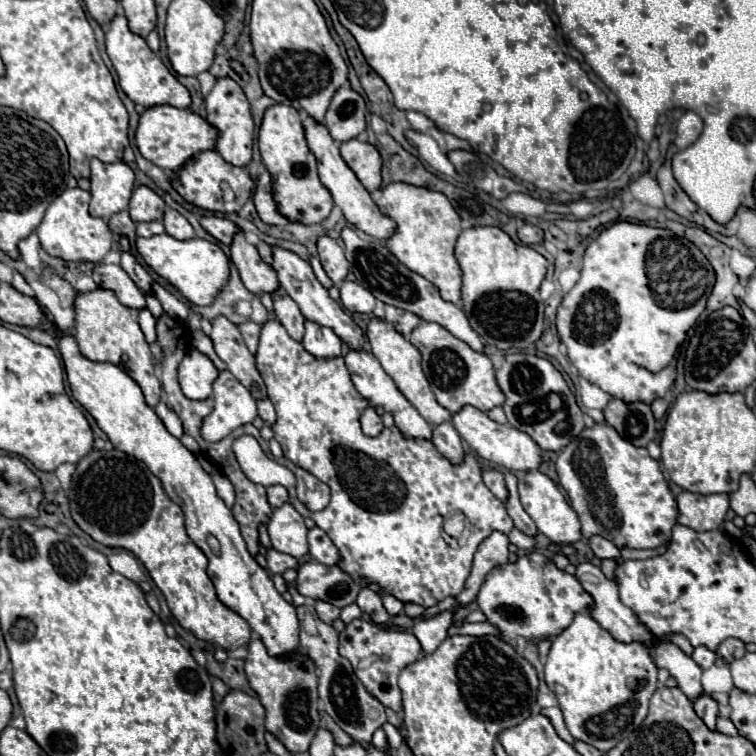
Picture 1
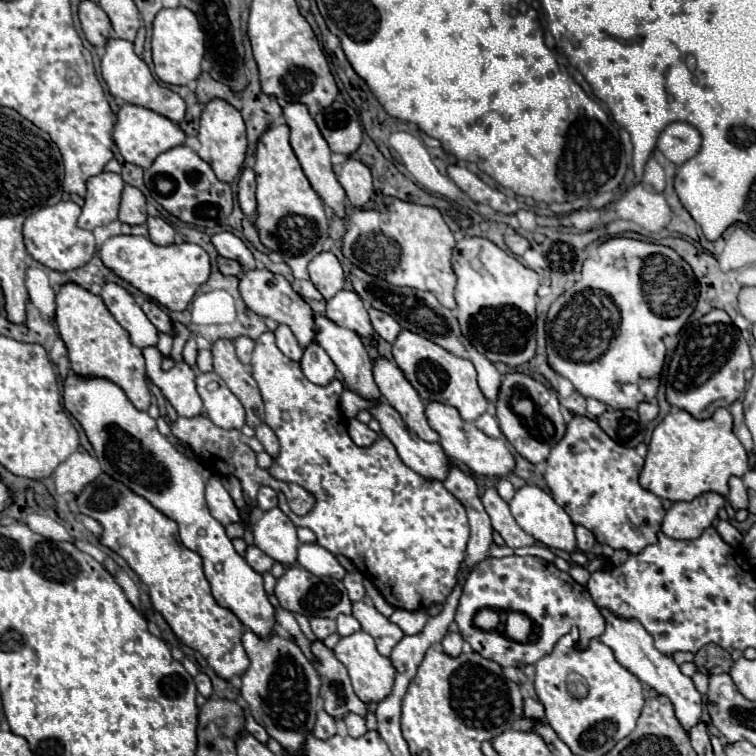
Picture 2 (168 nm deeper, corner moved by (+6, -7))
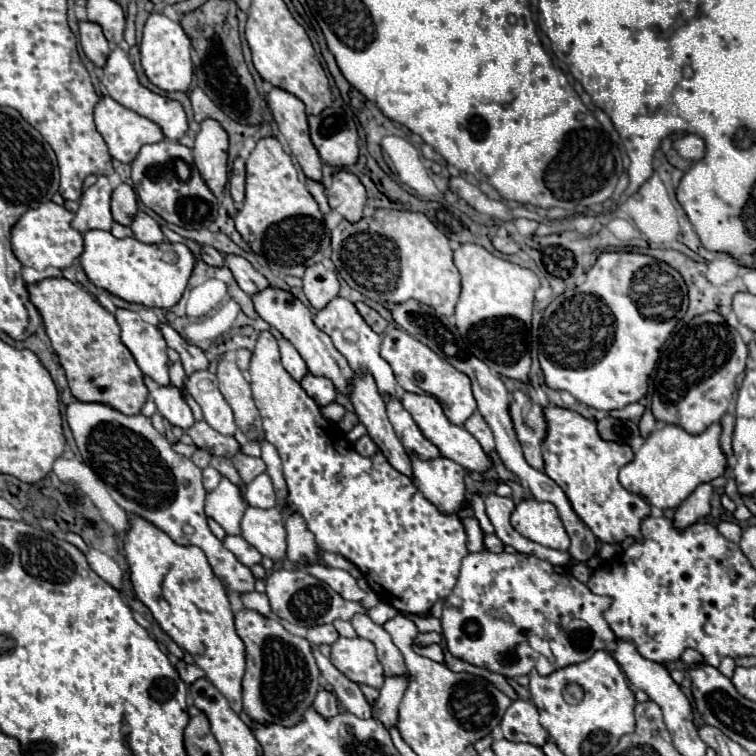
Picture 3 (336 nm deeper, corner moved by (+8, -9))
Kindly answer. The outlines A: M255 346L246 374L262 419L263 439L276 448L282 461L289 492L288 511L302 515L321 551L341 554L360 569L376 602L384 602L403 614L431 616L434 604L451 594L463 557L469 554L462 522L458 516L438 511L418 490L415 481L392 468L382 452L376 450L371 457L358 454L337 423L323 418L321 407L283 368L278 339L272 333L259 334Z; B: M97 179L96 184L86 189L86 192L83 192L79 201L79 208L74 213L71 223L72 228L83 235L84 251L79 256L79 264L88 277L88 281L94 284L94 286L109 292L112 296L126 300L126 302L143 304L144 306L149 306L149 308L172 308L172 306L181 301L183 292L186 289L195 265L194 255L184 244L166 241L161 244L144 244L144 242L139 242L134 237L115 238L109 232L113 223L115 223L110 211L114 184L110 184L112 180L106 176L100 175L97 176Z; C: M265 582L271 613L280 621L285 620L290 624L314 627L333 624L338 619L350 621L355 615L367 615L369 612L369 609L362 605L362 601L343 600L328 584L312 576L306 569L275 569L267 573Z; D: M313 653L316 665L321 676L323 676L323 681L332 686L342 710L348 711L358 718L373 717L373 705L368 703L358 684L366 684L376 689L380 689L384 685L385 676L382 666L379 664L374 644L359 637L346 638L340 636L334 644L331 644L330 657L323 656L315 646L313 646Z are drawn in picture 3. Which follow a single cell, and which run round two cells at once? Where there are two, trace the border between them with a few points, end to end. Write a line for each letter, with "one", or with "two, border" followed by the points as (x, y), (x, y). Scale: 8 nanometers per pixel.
A: one
B: two, border (108, 231), (106, 229), (94, 228), (88, 229), (83, 235)
C: one
D: two, border (329, 657), (328, 659), (335, 667), (357, 684)

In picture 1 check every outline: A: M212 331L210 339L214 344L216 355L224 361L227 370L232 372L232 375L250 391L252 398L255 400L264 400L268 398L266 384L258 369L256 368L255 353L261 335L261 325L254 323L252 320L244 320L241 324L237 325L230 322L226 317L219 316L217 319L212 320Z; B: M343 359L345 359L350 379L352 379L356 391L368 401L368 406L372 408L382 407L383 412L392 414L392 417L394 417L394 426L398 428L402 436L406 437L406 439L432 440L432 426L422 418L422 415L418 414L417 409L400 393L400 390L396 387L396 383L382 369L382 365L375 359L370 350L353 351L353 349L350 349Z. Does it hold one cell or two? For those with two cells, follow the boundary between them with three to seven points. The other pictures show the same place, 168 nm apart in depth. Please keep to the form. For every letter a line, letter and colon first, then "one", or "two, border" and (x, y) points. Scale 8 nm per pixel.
A: two, border (237, 325), (245, 346), (254, 354)
B: one

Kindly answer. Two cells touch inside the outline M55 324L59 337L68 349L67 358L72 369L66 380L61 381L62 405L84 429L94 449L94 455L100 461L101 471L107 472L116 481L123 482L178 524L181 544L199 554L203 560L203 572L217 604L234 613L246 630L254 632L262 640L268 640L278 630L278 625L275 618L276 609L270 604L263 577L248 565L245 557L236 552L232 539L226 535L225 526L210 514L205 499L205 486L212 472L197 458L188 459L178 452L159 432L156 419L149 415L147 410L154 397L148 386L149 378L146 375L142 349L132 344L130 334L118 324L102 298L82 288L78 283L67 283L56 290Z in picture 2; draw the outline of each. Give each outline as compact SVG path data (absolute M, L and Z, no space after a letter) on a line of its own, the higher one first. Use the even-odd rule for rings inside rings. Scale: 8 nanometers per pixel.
M78 283L62 285L56 290L55 324L59 337L68 349L71 372L80 376L108 378L124 390L137 410L149 410L154 397L148 386L142 349L132 344L130 334L118 324L100 296L92 294Z
M70 372L66 380L61 381L61 388L63 408L84 429L94 455L100 461L101 471L123 482L174 520L178 524L181 544L202 558L203 572L217 604L234 613L245 629L254 632L258 638L268 640L272 637L278 630L276 609L270 604L263 577L236 552L225 526L208 509L205 486L212 472L197 458L188 459L178 452L159 432L156 419L151 418L148 411L137 410L124 390L108 378Z

